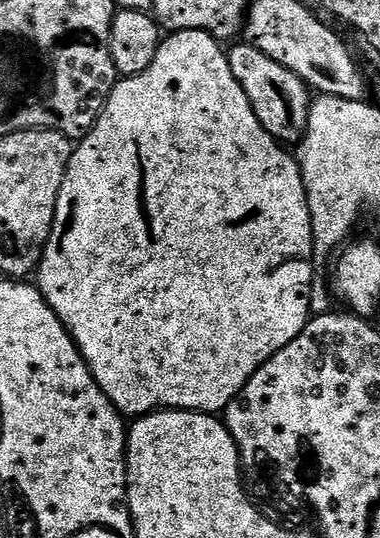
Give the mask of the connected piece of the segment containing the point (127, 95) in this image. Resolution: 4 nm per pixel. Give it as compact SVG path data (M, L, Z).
M174 31L168 37L162 38L159 49L155 53L155 61L143 69L143 73L130 75L122 78L109 95L109 100L105 102L105 107L101 110L101 115L97 119L92 131L74 146L73 155L69 159L69 164L65 169L65 176L59 185L59 197L55 205L55 217L53 218L53 228L49 234L49 239L45 242L45 249L41 253L41 266L35 272L36 286L40 287L41 295L49 302L51 308L59 317L59 321L69 331L69 335L77 347L81 350L81 355L85 358L85 364L89 366L89 372L95 377L99 389L113 402L113 408L120 411L125 417L140 417L149 415L152 411L199 411L202 413L224 412L226 405L240 393L247 385L250 377L279 349L286 347L299 333L308 325L311 318L309 309L309 294L313 291L315 276L313 276L313 263L315 252L313 249L313 230L311 229L311 209L307 205L307 193L303 185L301 176L301 165L292 154L288 155L286 148L271 138L261 125L259 117L255 117L255 109L251 109L251 101L247 101L247 93L235 81L235 73L231 73L229 56L226 48L212 35L205 31Z

